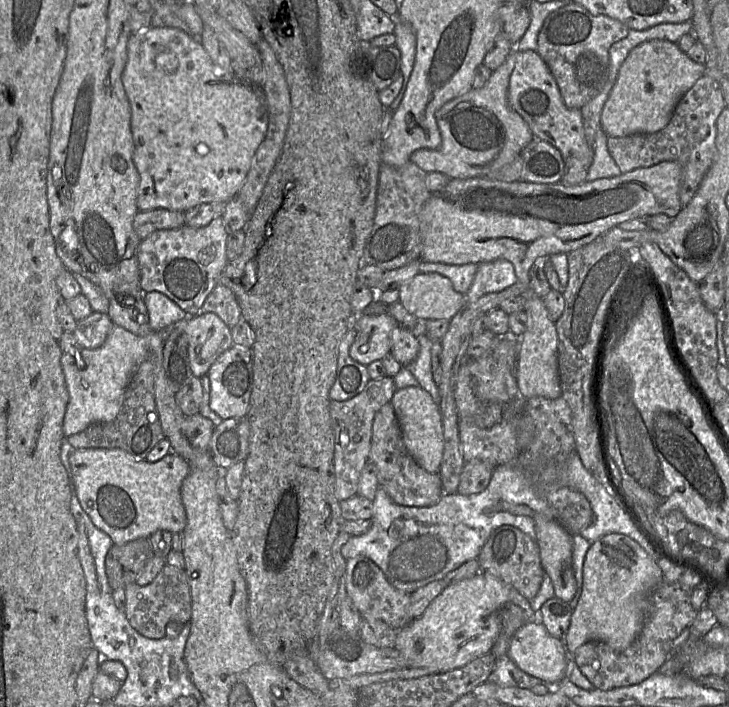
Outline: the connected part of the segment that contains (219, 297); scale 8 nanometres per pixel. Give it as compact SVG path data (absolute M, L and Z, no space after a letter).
M217 284L210 292L201 307L201 312L216 314L230 329L242 317L241 308L234 293L221 284Z

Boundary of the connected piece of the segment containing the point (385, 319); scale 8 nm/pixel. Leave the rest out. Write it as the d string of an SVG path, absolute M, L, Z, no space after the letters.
M361 314L353 322L356 337L350 347L350 357L368 366L383 359L391 351L392 331L398 326L389 314Z

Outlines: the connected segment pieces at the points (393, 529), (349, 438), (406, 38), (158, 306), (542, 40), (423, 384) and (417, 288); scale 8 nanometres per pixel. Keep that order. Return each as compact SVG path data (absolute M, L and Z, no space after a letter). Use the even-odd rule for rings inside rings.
M505 464L495 468L491 481L488 487L480 492L479 494L474 495L461 495L461 494L443 494L441 499L436 505L429 507L414 507L414 506L402 506L396 504L386 493L386 491L382 487L378 487L376 491L375 499L373 500L373 516L371 519L371 527L367 533L361 536L350 536L348 541L342 546L341 553L343 557L348 560L350 558L354 558L356 556L364 556L371 559L383 572L388 582L396 589L405 592L407 594L412 594L419 588L429 584L430 582L443 579L449 572L460 567L462 564L469 560L474 560L478 558L478 555L488 540L491 533L503 526L510 525L518 528L523 533L529 535L530 537L535 539L535 521L534 515L535 513L543 513L548 517L553 517L556 520L556 511L548 504L546 499L538 492L538 490L534 487L530 478L525 474L525 472L516 466L515 464Z
M384 376L380 379L371 379L363 391L349 400L331 400L329 412L335 436L334 494L339 502L357 495L361 472L370 460L372 426L375 415L382 406L392 400L396 390L393 378Z
M396 19L396 26L393 34L396 37L396 47L401 54L401 75L404 78L403 87L395 98L389 109L394 112L400 105L406 89L407 82L411 75L416 56L416 36L411 26L400 19Z
M158 291L145 293L143 301L148 312L148 324L154 331L164 331L188 316L174 301Z
M569 2L551 12L544 20L537 37L536 52L548 66L569 109L581 109L604 87L609 75L609 49L612 44L625 38L629 28L617 19L605 15L592 15L583 6Z
M426 335L416 337L419 342L419 352L414 361L404 366L416 378L421 388L426 390L437 405L441 403L439 387L435 383L431 368L432 341Z
M418 273L399 289L402 306L420 320L451 320L466 304L463 294L456 292L451 281L438 273Z

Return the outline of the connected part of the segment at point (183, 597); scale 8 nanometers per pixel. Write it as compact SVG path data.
M165 564L152 582L140 586L135 582L125 587L126 606L124 609L130 625L141 635L151 639L165 637L166 625L175 621L186 624L191 619L192 600L185 569Z

